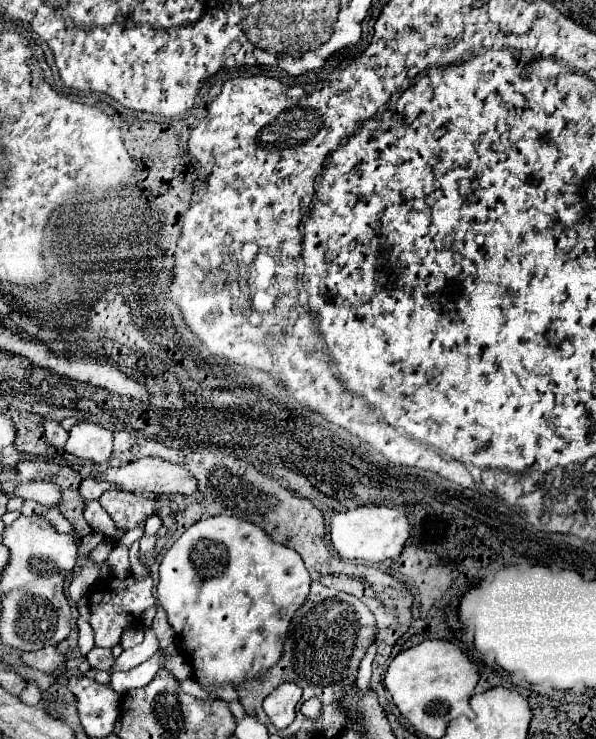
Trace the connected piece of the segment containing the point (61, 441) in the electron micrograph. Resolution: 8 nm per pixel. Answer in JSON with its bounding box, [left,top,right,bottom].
[45,421,69,449]

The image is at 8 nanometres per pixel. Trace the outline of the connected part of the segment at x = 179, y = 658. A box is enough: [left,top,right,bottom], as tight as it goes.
[163,655,193,681]

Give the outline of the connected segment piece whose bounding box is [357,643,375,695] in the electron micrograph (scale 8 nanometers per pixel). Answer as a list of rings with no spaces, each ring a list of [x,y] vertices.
[[[371,643],[369,651],[365,653],[361,665],[359,665],[359,675],[357,675],[357,687],[359,687],[359,695],[365,693],[365,689],[369,689],[369,679],[371,679],[371,663],[375,657],[375,643]]]

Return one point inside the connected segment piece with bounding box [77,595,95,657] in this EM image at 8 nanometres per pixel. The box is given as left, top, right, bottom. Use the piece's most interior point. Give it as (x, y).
(86, 643)

